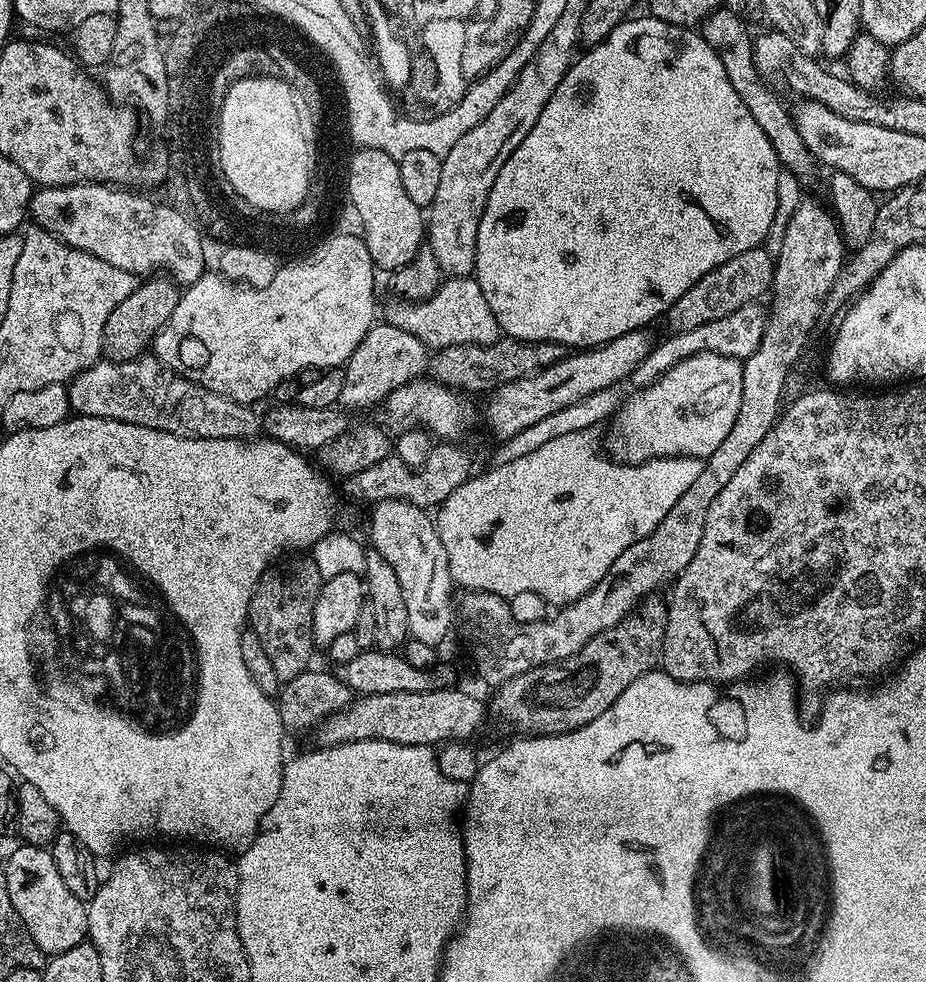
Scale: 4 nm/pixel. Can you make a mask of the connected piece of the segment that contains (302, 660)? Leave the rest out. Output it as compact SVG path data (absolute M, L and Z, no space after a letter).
M296 554L271 564L262 574L248 607L247 623L250 631L258 634L266 658L274 665L274 674L283 682L298 678L309 671L312 660L312 627L314 626L314 602L318 602L318 590L322 577L311 555Z

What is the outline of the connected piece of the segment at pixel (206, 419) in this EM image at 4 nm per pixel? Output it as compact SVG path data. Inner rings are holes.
M145 354L130 362L114 363L101 359L82 371L68 385L68 401L77 415L122 421L147 426L180 437L218 438L219 440L252 440L262 430L262 420L253 407L234 402L225 395L198 386L170 371L154 354Z

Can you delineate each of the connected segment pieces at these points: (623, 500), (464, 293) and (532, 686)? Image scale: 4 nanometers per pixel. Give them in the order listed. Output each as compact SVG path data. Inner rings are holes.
M591 428L565 434L543 443L538 450L533 450L508 465L492 466L489 472L484 472L481 476L469 475L467 482L458 486L458 490L454 490L450 498L441 502L440 507L435 509L434 523L438 530L438 538L442 538L442 546L446 546L446 558L453 585L470 592L489 592L505 598L510 598L514 594L533 592L541 596L549 606L573 604L575 600L582 598L582 594L586 594L598 582L602 582L604 575L612 570L614 558L618 558L622 550L634 546L634 542L646 538L656 529L658 522L662 522L662 518L670 514L670 506L674 506L674 502L678 502L678 498L686 494L686 489L697 480L700 473L702 464L695 456L662 456L654 460L645 460L642 464L622 464L611 459L608 461L600 453L600 444L596 441L595 434Z
M453 276L445 279L430 298L405 302L399 298L389 299L389 304L382 308L382 320L385 324L393 324L418 338L429 350L439 350L450 346L466 346L467 344L492 344L501 339L498 318L494 310L490 310L490 302L486 302L486 294L482 294L482 286L472 276Z
M660 598L642 600L618 626L598 634L578 650L570 658L560 661L558 664L544 664L541 668L530 670L526 674L518 674L510 678L505 684L495 689L496 697L490 700L490 712L497 716L504 724L517 728L520 734L555 734L557 732L572 732L576 728L586 726L598 718L642 674L653 671L660 663L660 651L666 638L666 622L668 621L668 605Z

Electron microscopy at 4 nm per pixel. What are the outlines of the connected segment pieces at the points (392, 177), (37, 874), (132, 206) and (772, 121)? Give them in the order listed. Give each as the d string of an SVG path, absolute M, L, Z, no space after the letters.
M363 148L358 154L351 156L348 166L346 196L359 211L364 227L362 239L366 242L366 250L370 250L373 264L381 273L397 272L402 266L406 266L406 262L410 262L421 252L422 245L426 240L426 216L422 208L410 200L405 187L402 186L397 157L373 148Z
M23 842L17 845L9 854L2 874L6 878L6 890L10 890L10 902L14 902L18 918L22 918L22 926L26 926L30 938L34 938L38 950L42 950L45 957L74 950L74 946L85 943L88 934L85 901L74 898L66 882L62 882L62 874L58 874L58 866L54 866L54 858L48 848Z
M85 182L58 184L55 188L41 187L32 193L30 216L36 219L33 221L39 227L45 228L51 236L57 236L63 244L94 254L96 258L102 258L102 262L110 262L110 266L118 266L120 270L133 274L167 274L180 286L192 284L206 272L205 237L201 229L191 224L178 210L172 210L170 205L141 202L137 195L125 195L121 186L108 182Z
M725 6L717 12L711 12L708 19L699 25L698 31L705 42L716 51L718 58L722 58L722 66L726 66L726 78L730 78L730 86L734 86L738 98L746 102L746 110L754 114L758 126L762 126L762 132L766 134L766 138L770 138L774 154L778 154L780 159L781 169L794 173L802 182L808 182L815 174L816 168L818 169L817 161L813 160L810 150L806 150L806 142L802 142L802 134L798 134L796 124L792 121L789 105L784 105L776 97L772 90L773 85L757 70L752 54L753 33L748 33L743 18L738 13L731 12L730 8Z

